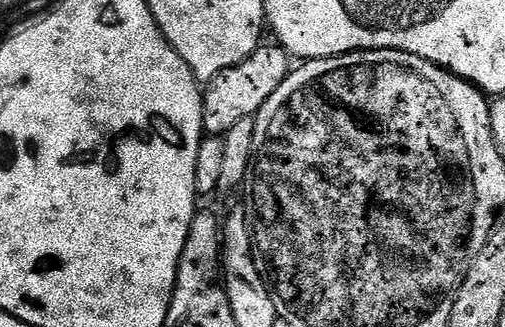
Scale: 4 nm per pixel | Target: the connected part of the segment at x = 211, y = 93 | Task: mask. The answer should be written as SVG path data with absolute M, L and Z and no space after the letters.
M278 44L260 45L248 58L241 60L233 68L225 68L225 72L217 72L212 82L206 83L203 90L203 129L211 136L225 136L233 128L233 124L241 124L241 120L254 118L259 109L267 103L269 96L281 88L293 69L293 59Z

